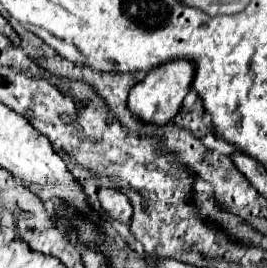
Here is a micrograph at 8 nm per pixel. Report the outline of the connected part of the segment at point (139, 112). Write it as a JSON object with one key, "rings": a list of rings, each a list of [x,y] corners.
{"rings":[[[169,61],[161,67],[147,73],[147,77],[137,83],[129,93],[129,111],[131,115],[141,123],[153,123],[153,125],[167,125],[181,109],[183,97],[189,93],[189,85],[193,79],[193,63],[191,61]]]}

